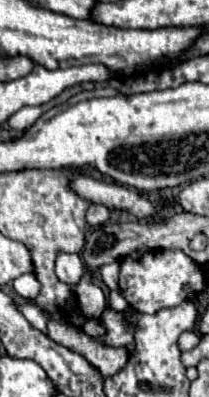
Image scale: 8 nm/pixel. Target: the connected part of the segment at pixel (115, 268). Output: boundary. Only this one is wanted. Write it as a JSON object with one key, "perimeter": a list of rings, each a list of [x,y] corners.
{"perimeter":[[[113,262],[113,264],[105,264],[101,268],[101,278],[103,282],[109,286],[109,290],[117,290],[119,288],[119,262]]]}

